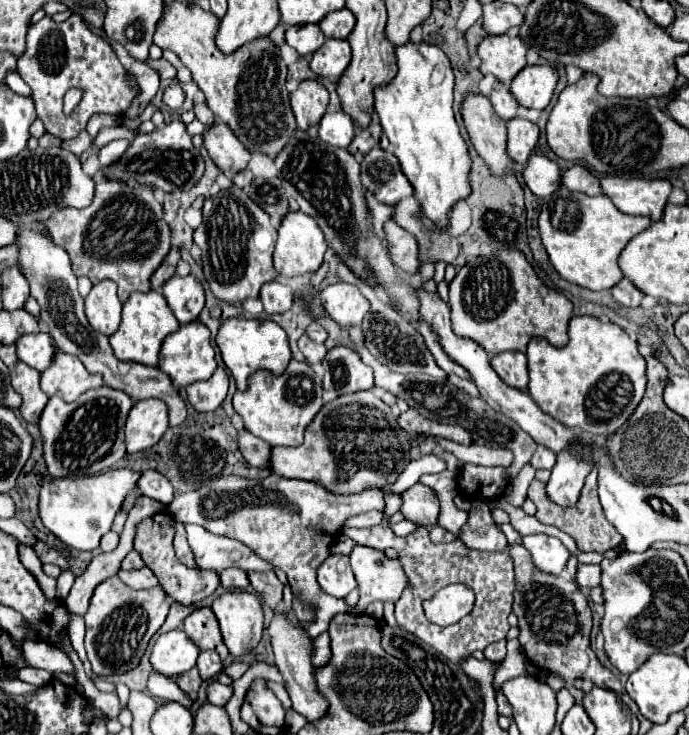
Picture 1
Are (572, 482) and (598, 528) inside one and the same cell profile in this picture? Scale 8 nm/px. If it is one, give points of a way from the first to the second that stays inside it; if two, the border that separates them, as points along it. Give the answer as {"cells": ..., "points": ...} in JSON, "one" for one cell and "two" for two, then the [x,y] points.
{"cells":"two","points":[[547,483],[546,491],[548,499],[551,499],[552,503],[560,504],[560,507],[574,506],[579,501],[586,477],[591,472],[593,466]]}

